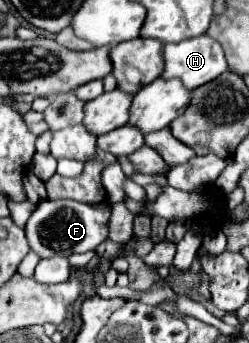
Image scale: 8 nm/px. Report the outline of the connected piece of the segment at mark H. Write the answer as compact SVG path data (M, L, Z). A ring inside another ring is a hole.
M202 34L196 38L188 38L178 44L164 44L164 78L180 78L188 90L194 90L228 70L228 62L224 50L216 40Z

